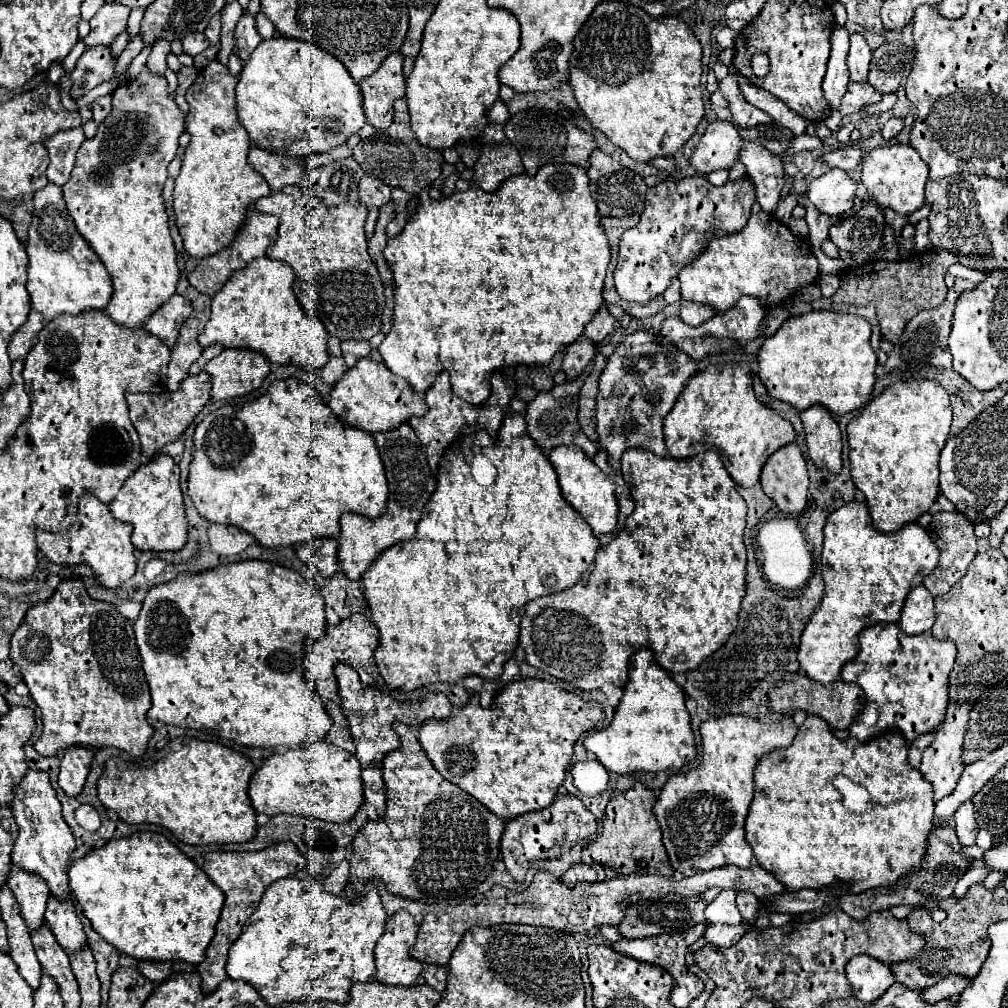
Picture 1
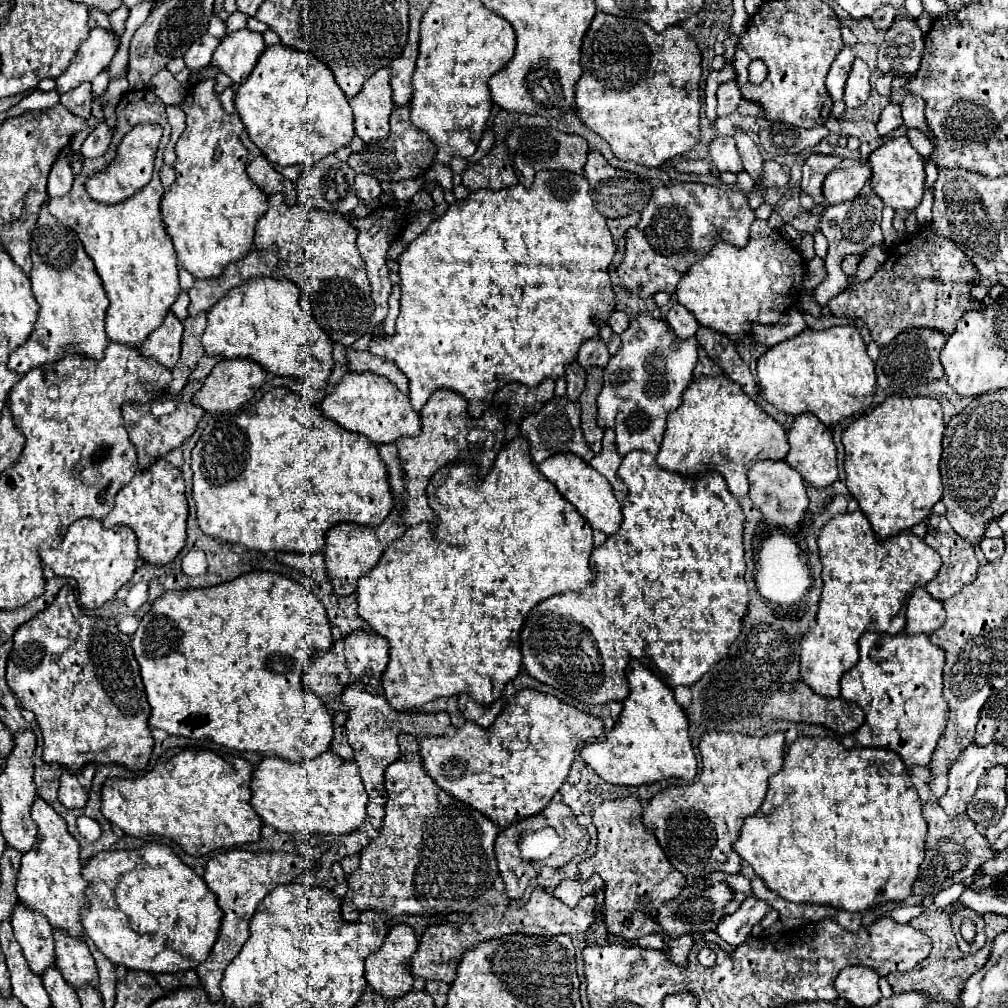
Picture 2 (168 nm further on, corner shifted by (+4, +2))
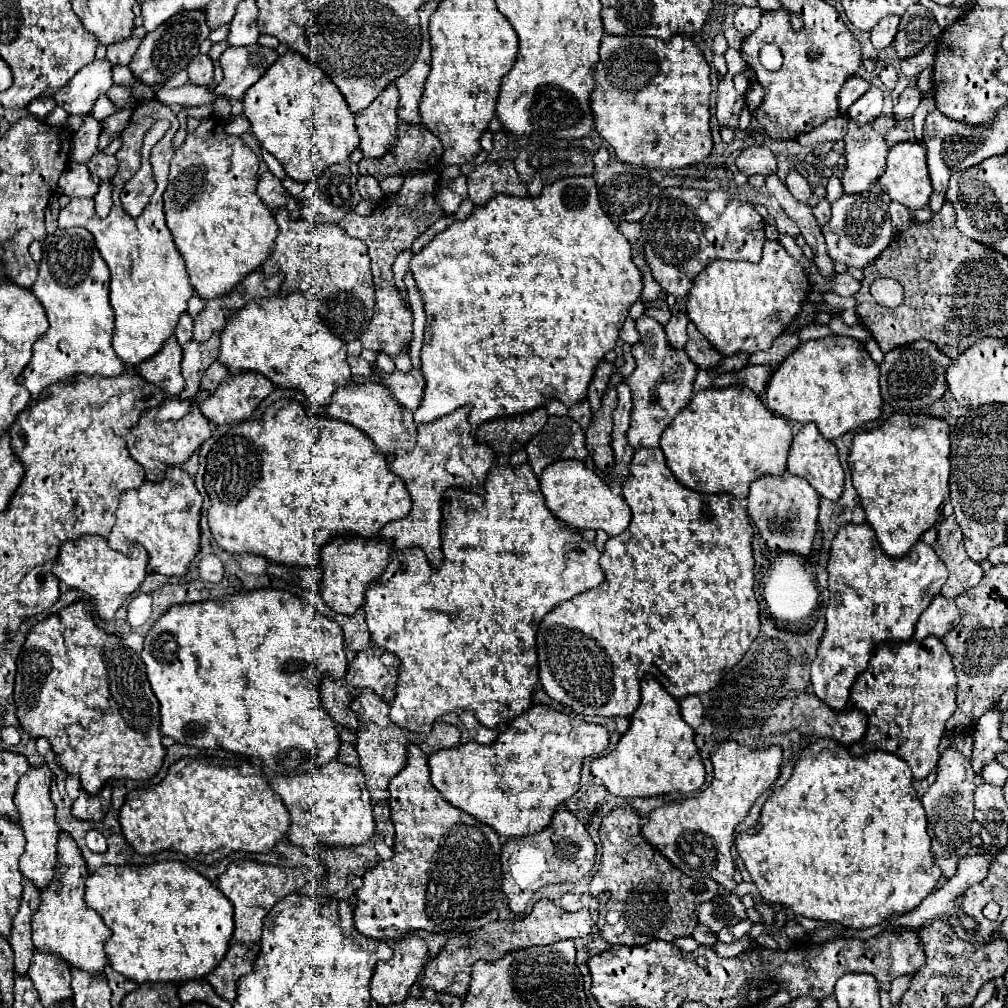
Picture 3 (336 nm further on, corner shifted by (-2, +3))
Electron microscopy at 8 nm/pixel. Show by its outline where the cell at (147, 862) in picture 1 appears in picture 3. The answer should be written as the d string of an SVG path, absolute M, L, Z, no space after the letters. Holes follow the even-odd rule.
M178 860L158 862L150 866L102 866L96 868L86 880L84 900L94 908L106 926L112 930L112 938L106 942L106 954L110 966L136 984L144 982L190 982L206 978L226 956L228 944L234 932L232 902L212 886L210 880L188 868Z

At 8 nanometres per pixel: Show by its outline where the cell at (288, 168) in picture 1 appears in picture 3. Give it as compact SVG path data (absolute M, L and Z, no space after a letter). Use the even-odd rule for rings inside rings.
M264 172L258 180L258 190L256 194L260 196L260 200L272 210L276 212L278 208L286 208L292 220L300 218L300 210L296 200L282 188L282 182L272 174L272 172Z

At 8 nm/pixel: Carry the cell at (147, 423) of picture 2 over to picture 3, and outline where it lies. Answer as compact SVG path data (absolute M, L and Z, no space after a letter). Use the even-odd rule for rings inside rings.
M192 404L190 412L180 418L180 420L168 420L168 422L152 422L152 410L146 412L140 418L140 424L134 426L128 436L126 436L126 444L130 450L130 456L134 460L138 460L138 464L142 464L144 472L146 472L146 480L150 482L160 482L164 478L166 468L170 466L180 466L182 462L186 462L204 440L208 440L212 436L212 426L210 422L202 416L202 412L198 410L196 404Z

